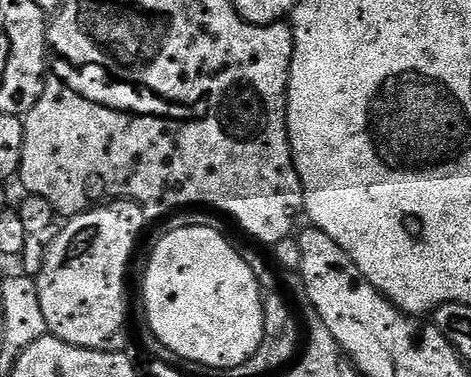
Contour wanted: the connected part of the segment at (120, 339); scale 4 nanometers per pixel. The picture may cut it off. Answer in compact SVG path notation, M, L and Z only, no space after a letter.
M113 200L67 219L61 225L58 240L54 240L46 264L36 279L42 316L46 316L51 337L87 350L120 352L125 349L128 265L144 230L144 222L146 215L138 203Z

